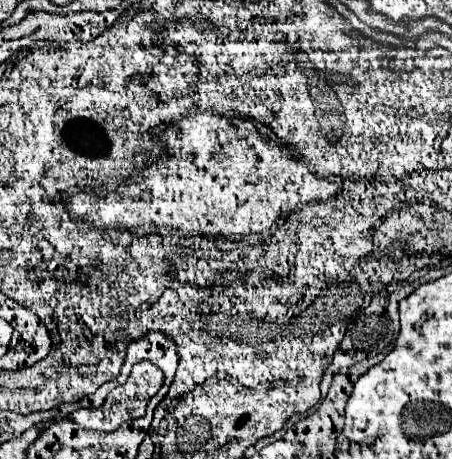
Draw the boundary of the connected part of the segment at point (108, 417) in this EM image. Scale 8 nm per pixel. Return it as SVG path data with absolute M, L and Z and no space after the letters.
M139 362L131 370L131 376L127 378L127 382L123 386L117 386L113 392L109 392L103 406L99 406L99 408L79 408L69 418L85 430L101 430L101 432L117 430L123 422L141 418L145 414L145 406L147 406L149 398L161 388L161 384L163 384L163 372L159 368L155 368L151 362Z

